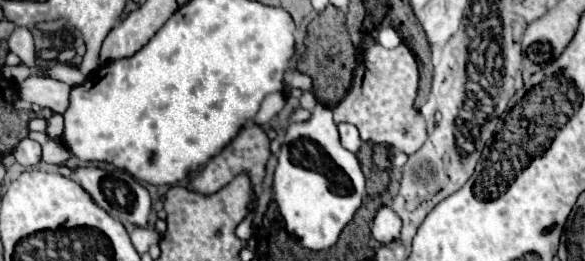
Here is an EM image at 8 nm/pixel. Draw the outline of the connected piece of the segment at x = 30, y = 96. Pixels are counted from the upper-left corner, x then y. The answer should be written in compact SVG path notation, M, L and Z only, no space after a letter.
M31 75L23 83L19 83L19 97L23 101L49 107L61 115L69 109L69 93L71 93L69 85L49 77Z

